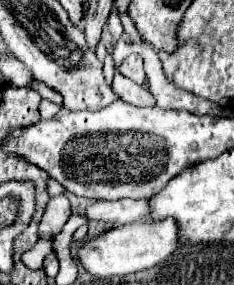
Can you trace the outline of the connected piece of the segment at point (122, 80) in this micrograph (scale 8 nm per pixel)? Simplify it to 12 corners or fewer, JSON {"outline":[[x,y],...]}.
{"outline":[[115,73],[111,87],[119,99],[147,107],[153,95],[139,83]]}

